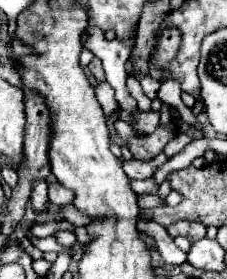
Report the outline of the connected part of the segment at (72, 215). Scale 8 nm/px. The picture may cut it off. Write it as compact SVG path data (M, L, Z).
M50 205L50 211L52 213L64 213L64 217L70 221L70 223L74 223L76 227L88 227L88 223L92 221L90 217L84 217L84 213L80 213L80 211L76 211L76 207L74 205L66 205L66 207L58 207L58 205Z

